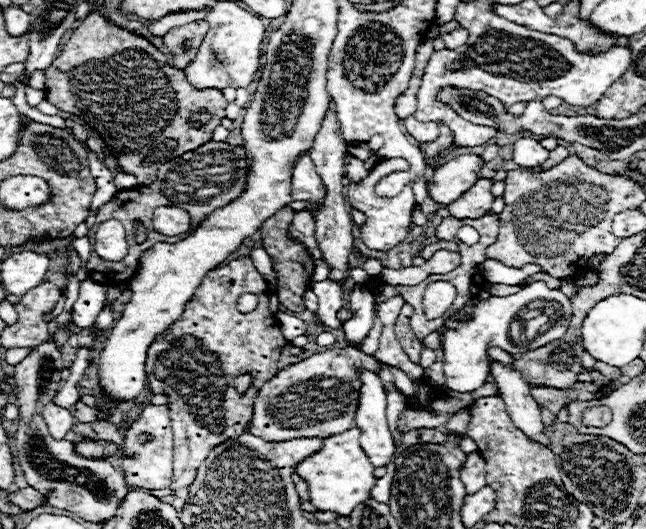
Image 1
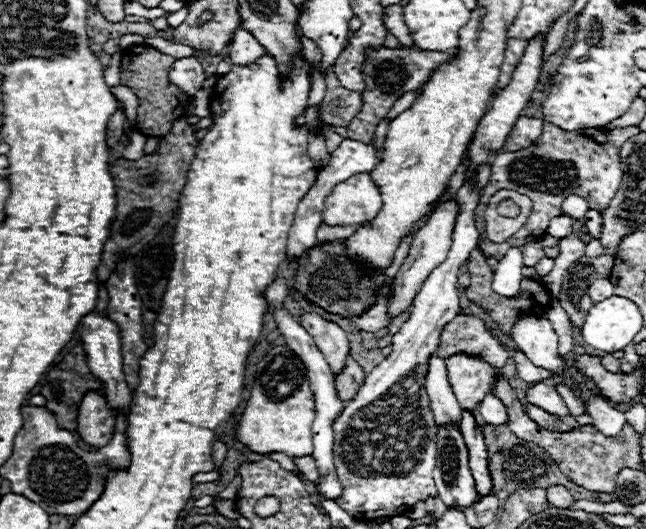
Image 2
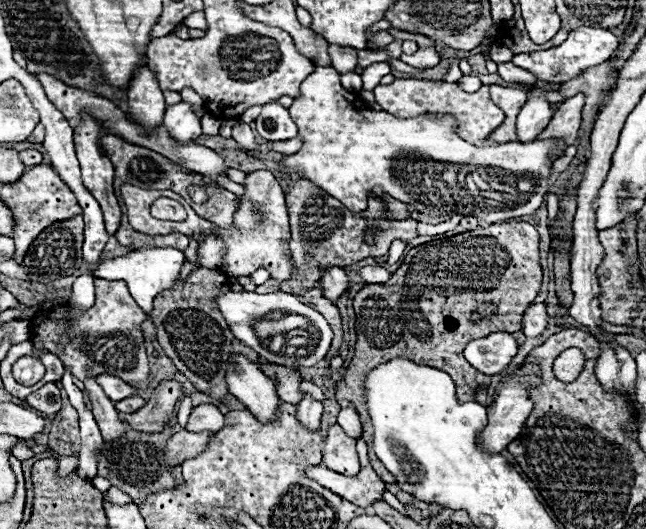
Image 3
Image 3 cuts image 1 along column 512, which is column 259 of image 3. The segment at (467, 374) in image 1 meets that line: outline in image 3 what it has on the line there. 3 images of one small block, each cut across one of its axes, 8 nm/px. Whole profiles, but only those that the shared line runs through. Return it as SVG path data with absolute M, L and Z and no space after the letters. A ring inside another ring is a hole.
M228 290L226 294L222 294L222 296L218 296L218 298L216 298L216 304L218 304L218 308L220 308L222 316L226 318L228 328L232 330L232 334L234 334L240 342L244 342L246 346L250 346L254 352L258 352L262 358L272 360L274 364L282 364L282 366L288 366L288 368L306 368L306 366L314 366L314 364L316 364L318 360L322 360L322 358L326 356L326 352L330 350L332 330L330 330L328 322L324 320L324 316L320 316L320 314L318 314L316 310L312 310L310 306L306 306L306 304L298 302L298 298L296 298L296 296L292 296L292 294L288 294L288 292L280 292L280 290L278 290L278 292L270 292L270 294L256 294L256 292L248 292L248 290L242 290L242 292ZM272 310L286 310L288 314L300 314L300 316L306 316L306 318L310 320L310 324L314 324L314 326L316 326L316 330L320 332L318 358L312 358L312 356L304 356L304 358L280 356L280 354L270 352L268 348L264 348L264 346L258 342L258 338L254 336L254 328L252 328L252 324L254 324L256 320L262 320L262 316L266 316L266 314L268 314L268 312L272 312Z

